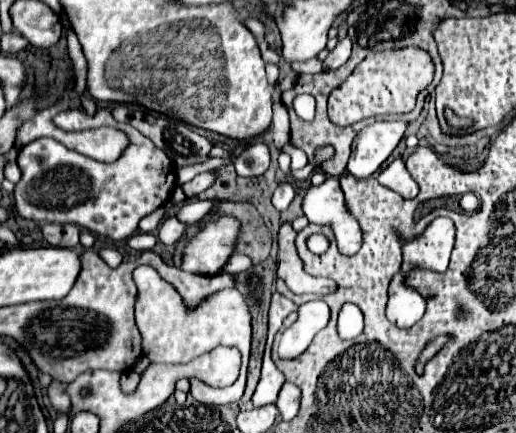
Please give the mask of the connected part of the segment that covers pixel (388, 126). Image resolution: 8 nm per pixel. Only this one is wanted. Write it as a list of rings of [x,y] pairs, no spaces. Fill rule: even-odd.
[[[377,121],[365,127],[353,141],[347,171],[359,179],[371,177],[399,145],[407,127],[405,121]]]

